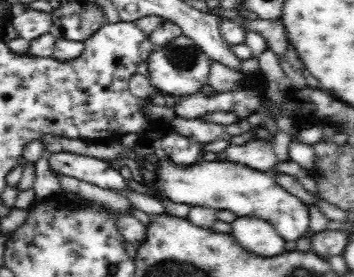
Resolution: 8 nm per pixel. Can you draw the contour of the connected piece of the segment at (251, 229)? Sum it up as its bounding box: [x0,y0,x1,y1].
[232,217,284,257]

